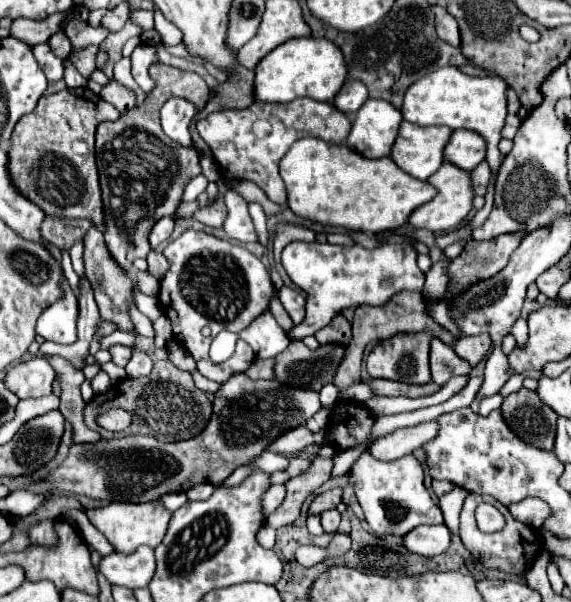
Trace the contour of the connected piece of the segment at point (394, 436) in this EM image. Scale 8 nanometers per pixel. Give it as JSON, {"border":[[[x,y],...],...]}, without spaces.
{"border":[[[437,421],[419,423],[419,425],[413,425],[413,427],[401,427],[401,429],[395,429],[393,433],[389,433],[389,435],[379,437],[371,445],[371,453],[377,459],[397,459],[399,455],[407,455],[407,453],[413,453],[415,449],[423,447],[437,433],[439,433]]]}

